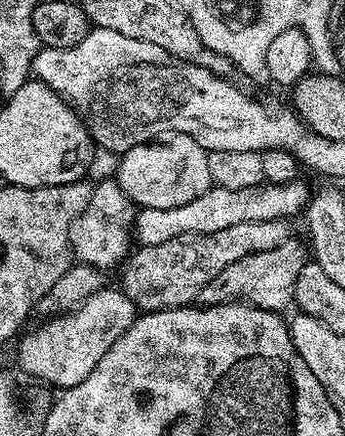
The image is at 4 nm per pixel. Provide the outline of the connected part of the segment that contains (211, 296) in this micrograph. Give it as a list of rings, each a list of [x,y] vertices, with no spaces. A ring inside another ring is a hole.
[[[297,238],[283,242],[283,246],[275,246],[275,250],[265,250],[259,254],[251,254],[239,262],[231,262],[223,274],[219,274],[203,290],[199,290],[196,303],[201,306],[210,304],[227,304],[230,302],[248,302],[256,308],[265,308],[268,312],[286,311],[285,307],[293,304],[295,282],[299,278],[299,270],[307,263],[307,248]]]

